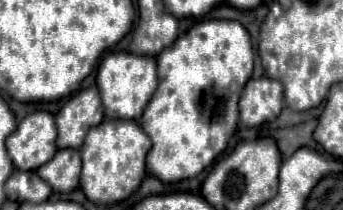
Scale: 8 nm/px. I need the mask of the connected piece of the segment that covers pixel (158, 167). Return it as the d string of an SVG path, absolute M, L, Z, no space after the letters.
M209 19L193 25L185 35L163 49L157 57L159 85L141 117L143 131L151 137L153 147L147 153L147 171L163 183L191 179L209 167L225 151L239 123L239 95L253 73L253 47L247 29L239 21Z

